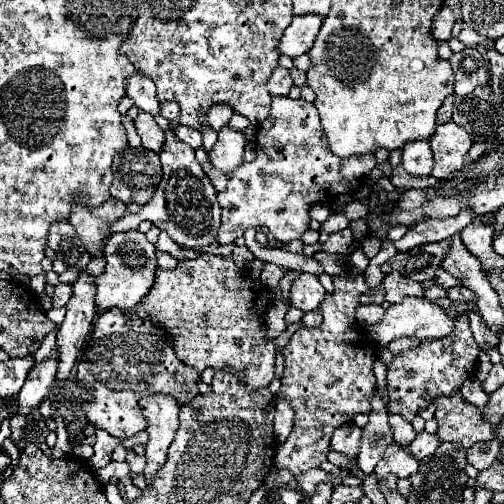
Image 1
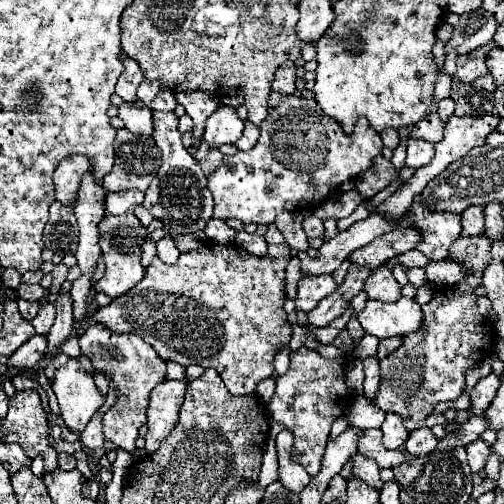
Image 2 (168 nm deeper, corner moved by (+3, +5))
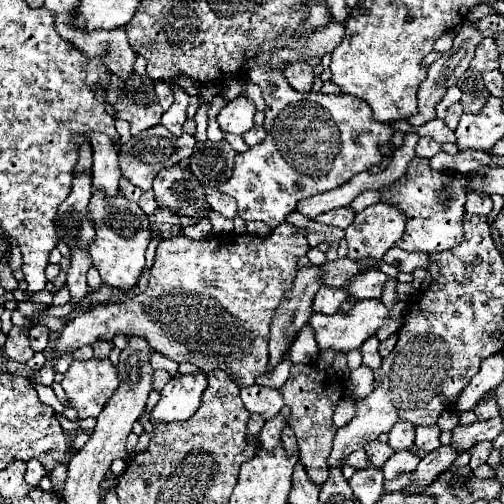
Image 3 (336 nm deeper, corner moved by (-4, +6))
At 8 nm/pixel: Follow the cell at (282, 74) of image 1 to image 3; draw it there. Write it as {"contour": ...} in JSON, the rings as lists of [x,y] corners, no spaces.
{"contour":[[[298,61],[286,69],[286,79],[296,91],[310,91],[314,83],[314,71],[306,61]]]}

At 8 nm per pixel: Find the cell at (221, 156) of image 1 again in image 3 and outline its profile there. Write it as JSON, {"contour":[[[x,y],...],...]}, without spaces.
{"contour":[[[240,95],[238,99],[228,101],[228,105],[218,113],[218,125],[226,133],[242,135],[254,127],[254,123],[252,123],[254,113],[256,113],[254,103],[248,97]]]}

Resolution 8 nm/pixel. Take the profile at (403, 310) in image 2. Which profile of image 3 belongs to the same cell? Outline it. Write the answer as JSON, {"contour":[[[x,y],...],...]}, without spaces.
{"contour":[[[366,299],[366,301],[358,301],[354,305],[354,309],[350,311],[350,315],[344,315],[344,313],[336,313],[336,315],[314,313],[312,319],[310,319],[310,327],[314,331],[314,339],[318,343],[318,349],[320,351],[332,349],[334,353],[348,353],[352,349],[358,349],[366,341],[366,337],[370,337],[372,333],[378,331],[378,327],[388,319],[388,315],[394,317],[394,319],[402,319],[404,305],[406,303],[400,301],[400,303],[396,303],[396,307],[386,309],[380,299]]]}

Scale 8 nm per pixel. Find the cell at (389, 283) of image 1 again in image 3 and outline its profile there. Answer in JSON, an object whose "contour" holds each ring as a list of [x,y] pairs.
{"contour":[[[368,269],[352,277],[352,281],[344,287],[354,299],[380,299],[384,291],[384,283],[388,277],[380,269]]]}

